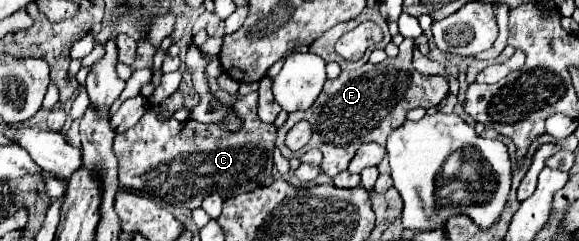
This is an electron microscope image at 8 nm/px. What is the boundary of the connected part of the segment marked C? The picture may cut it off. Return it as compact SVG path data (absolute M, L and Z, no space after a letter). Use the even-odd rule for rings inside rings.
M249 93L235 103L235 115L245 121L239 133L227 133L219 125L189 121L159 121L149 109L135 127L115 137L113 149L119 159L119 183L145 197L159 197L173 207L197 209L203 197L219 193L223 199L253 191L263 185L273 169L273 147L277 127L259 121L257 93Z

